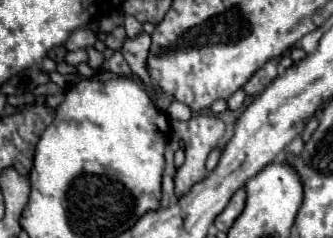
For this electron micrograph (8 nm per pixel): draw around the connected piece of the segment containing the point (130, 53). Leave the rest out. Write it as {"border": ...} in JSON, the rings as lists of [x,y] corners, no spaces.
{"border":[[[141,33],[133,39],[125,39],[123,47],[121,47],[121,53],[125,57],[125,61],[129,63],[131,71],[151,87],[158,89],[156,83],[151,79],[147,69],[145,69],[145,59],[147,59],[147,53],[149,53],[149,45],[151,45],[151,37],[147,33]]]}

